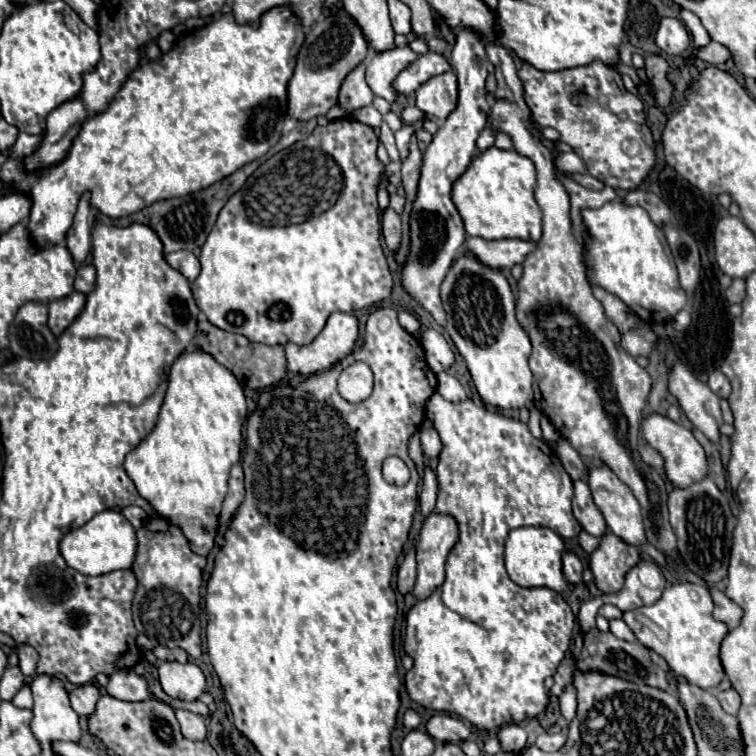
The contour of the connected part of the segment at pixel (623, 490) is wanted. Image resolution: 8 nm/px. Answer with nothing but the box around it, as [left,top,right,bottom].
[589,466,647,546]

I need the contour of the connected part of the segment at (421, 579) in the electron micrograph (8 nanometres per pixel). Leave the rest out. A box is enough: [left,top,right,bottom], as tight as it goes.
[413,514,459,598]

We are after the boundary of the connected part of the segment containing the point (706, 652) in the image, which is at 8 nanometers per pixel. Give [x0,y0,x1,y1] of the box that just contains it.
[623,584,729,690]

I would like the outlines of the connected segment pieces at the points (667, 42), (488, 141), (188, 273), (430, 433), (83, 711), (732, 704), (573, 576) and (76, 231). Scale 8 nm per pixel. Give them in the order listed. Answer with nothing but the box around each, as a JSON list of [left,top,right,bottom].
[[655,18,691,56],[477,128,495,154],[165,250,199,286],[419,428,441,458],[69,684,99,716],[717,688,741,716],[563,552,583,584],[67,196,91,264]]

